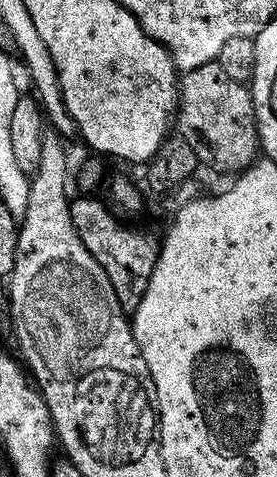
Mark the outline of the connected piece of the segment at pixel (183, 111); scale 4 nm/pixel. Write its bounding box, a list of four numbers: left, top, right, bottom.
[176,59,260,175]

